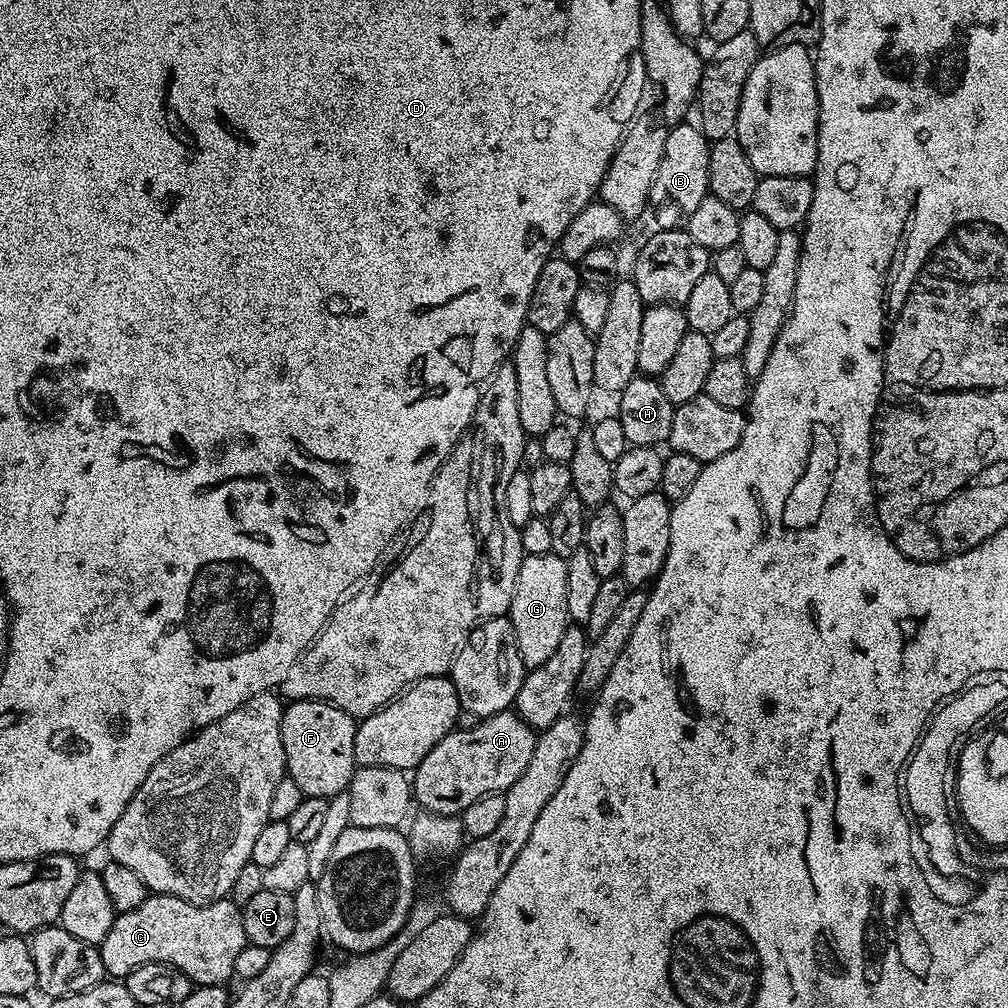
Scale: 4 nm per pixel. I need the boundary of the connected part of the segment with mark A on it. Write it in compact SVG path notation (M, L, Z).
M515 710L485 716L470 730L448 733L414 770L414 796L425 809L448 809L492 792L504 794L521 779L536 748L537 733Z

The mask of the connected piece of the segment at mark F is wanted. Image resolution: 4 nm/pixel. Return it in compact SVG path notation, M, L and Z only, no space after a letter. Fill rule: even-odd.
M293 700L282 714L282 750L286 775L294 778L305 796L323 796L331 798L345 791L358 767L354 758L354 734L357 721L333 704L324 700Z

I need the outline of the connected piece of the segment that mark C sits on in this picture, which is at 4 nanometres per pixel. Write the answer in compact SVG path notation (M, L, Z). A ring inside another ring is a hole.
M149 895L138 910L121 912L110 926L106 938L98 945L104 971L109 977L123 978L143 964L166 964L179 975L187 976L193 985L223 985L233 979L234 962L248 943L242 926L242 911L231 899L216 900L212 904L191 904L177 896Z

